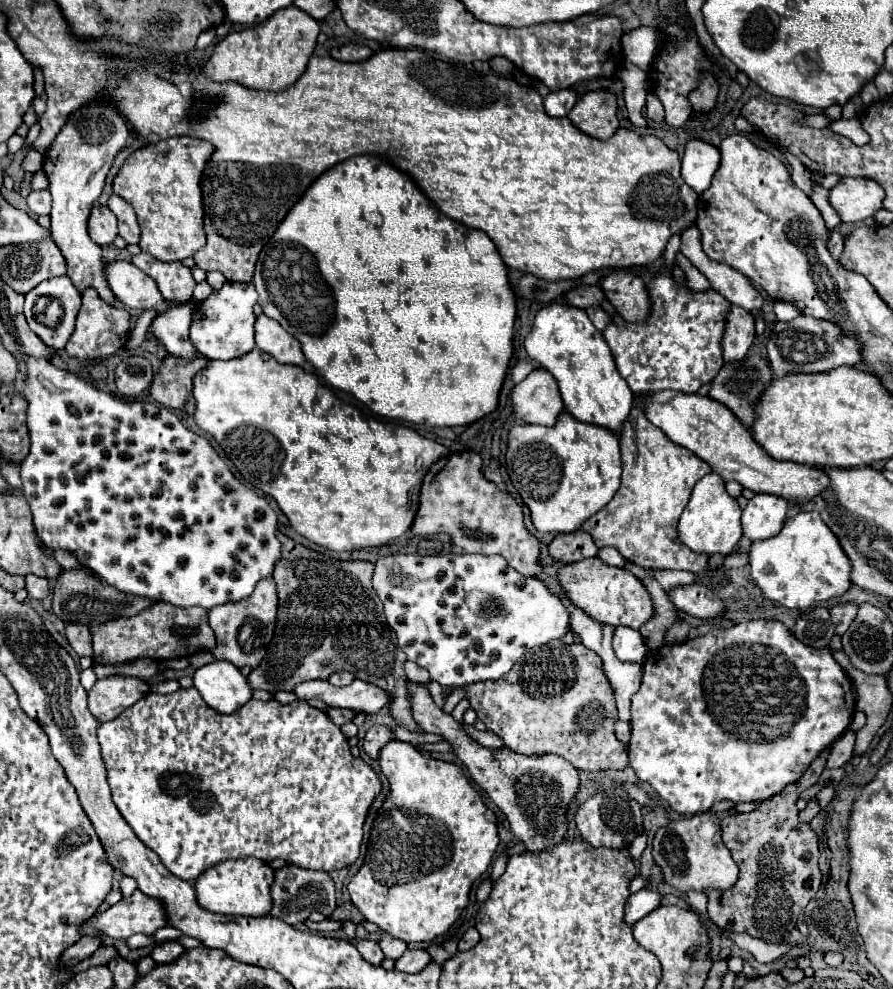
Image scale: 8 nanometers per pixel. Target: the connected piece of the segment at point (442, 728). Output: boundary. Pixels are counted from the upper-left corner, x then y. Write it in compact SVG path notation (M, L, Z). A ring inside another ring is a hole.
M409 682L409 690L413 704L413 720L425 732L437 734L453 746L453 752L467 766L471 778L503 810L513 834L525 844L525 850L547 850L549 846L555 846L559 840L567 836L567 810L573 796L579 790L577 770L569 762L563 762L563 758L553 754L545 754L543 758L523 758L523 754L515 754L511 748L505 746L497 750L483 748L463 730L463 726L457 720L453 720L451 714L445 714L433 702L425 686Z

